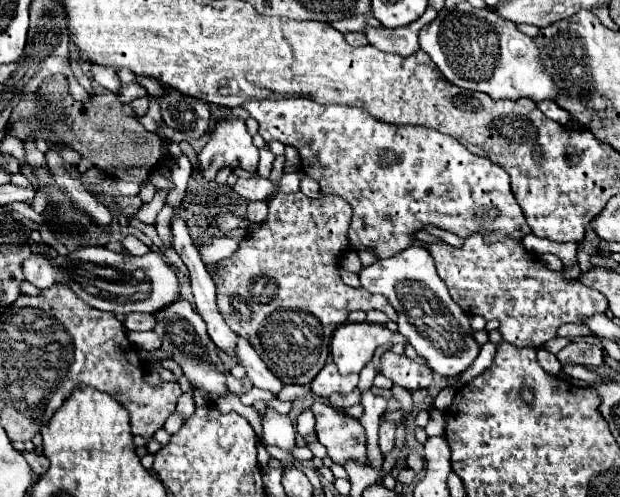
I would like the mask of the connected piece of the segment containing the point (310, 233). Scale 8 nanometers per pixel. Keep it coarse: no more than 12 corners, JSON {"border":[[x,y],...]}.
{"border":[[297,191],[213,277],[217,307],[285,385],[309,385],[351,311],[351,207]]}

